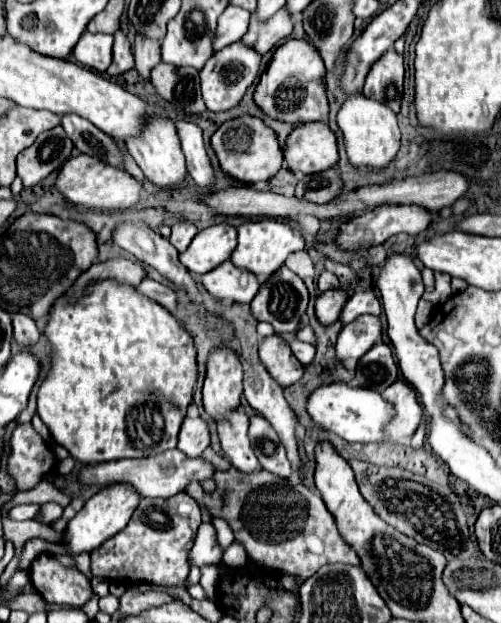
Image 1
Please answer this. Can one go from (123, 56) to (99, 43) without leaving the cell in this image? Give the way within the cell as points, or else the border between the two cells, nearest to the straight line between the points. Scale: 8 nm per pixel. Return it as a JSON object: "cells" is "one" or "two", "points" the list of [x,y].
{"cells":"two","points":[[105,75],[105,72],[108,70],[108,67],[110,67],[110,65],[112,64],[113,59],[114,36],[112,33]]}

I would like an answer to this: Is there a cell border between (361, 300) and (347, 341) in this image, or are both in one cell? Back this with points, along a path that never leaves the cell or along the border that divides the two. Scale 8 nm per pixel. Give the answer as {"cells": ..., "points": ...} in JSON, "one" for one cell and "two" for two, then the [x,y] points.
{"cells":"two","points":[[341,326],[348,325],[348,323],[355,321],[356,317],[364,316],[365,314],[379,316]]}

